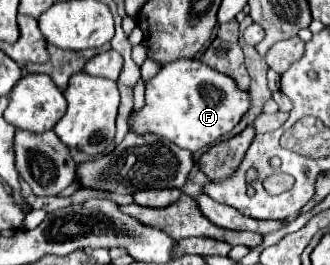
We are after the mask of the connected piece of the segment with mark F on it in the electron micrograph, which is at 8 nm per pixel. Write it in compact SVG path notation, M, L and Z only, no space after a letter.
M179 58L163 64L159 74L147 80L145 106L129 114L129 128L135 134L157 134L183 150L197 152L233 130L247 110L249 94L237 90L237 84L229 76L219 74L199 60Z

